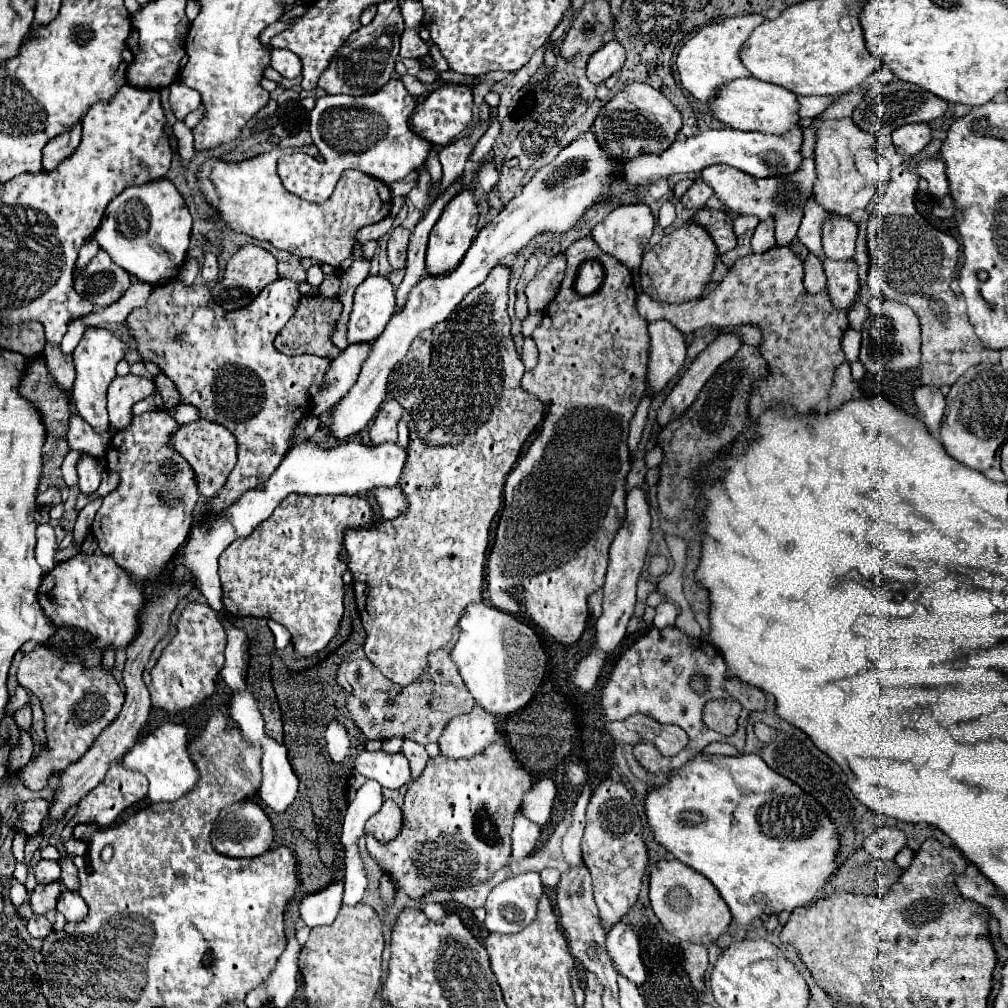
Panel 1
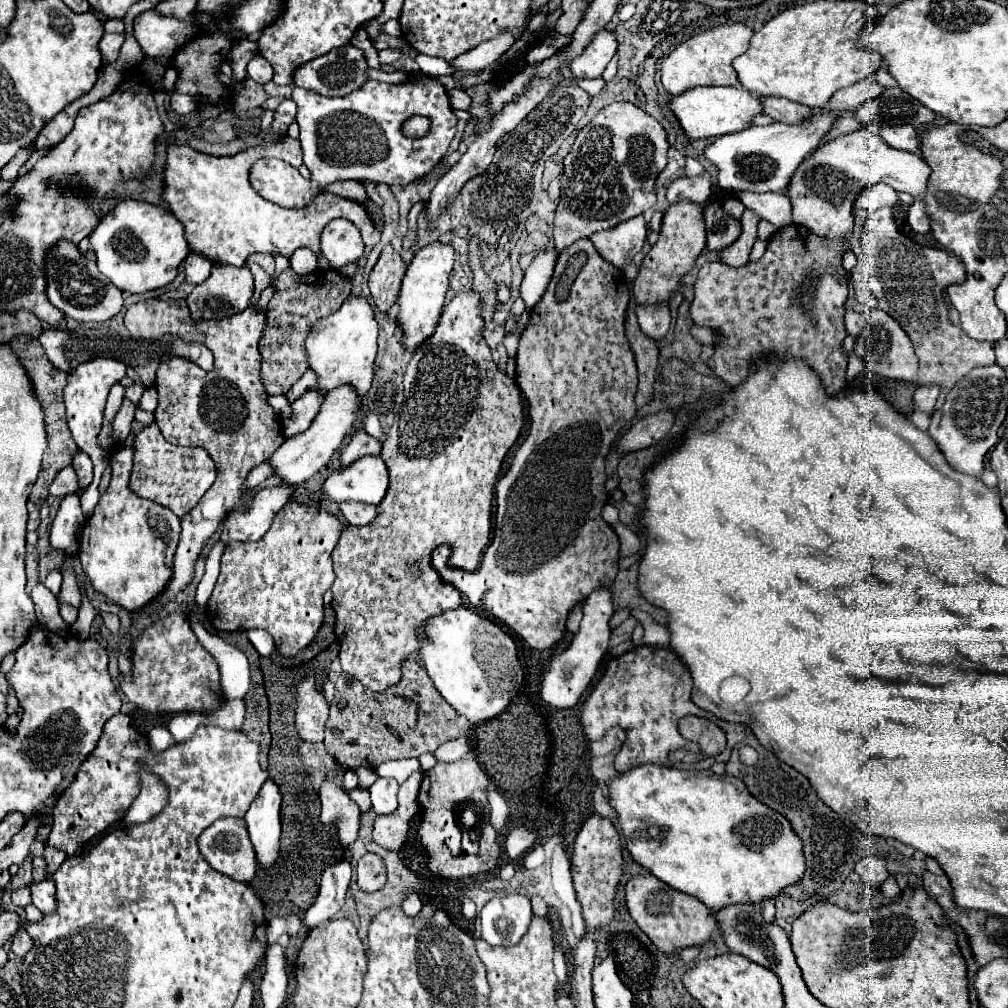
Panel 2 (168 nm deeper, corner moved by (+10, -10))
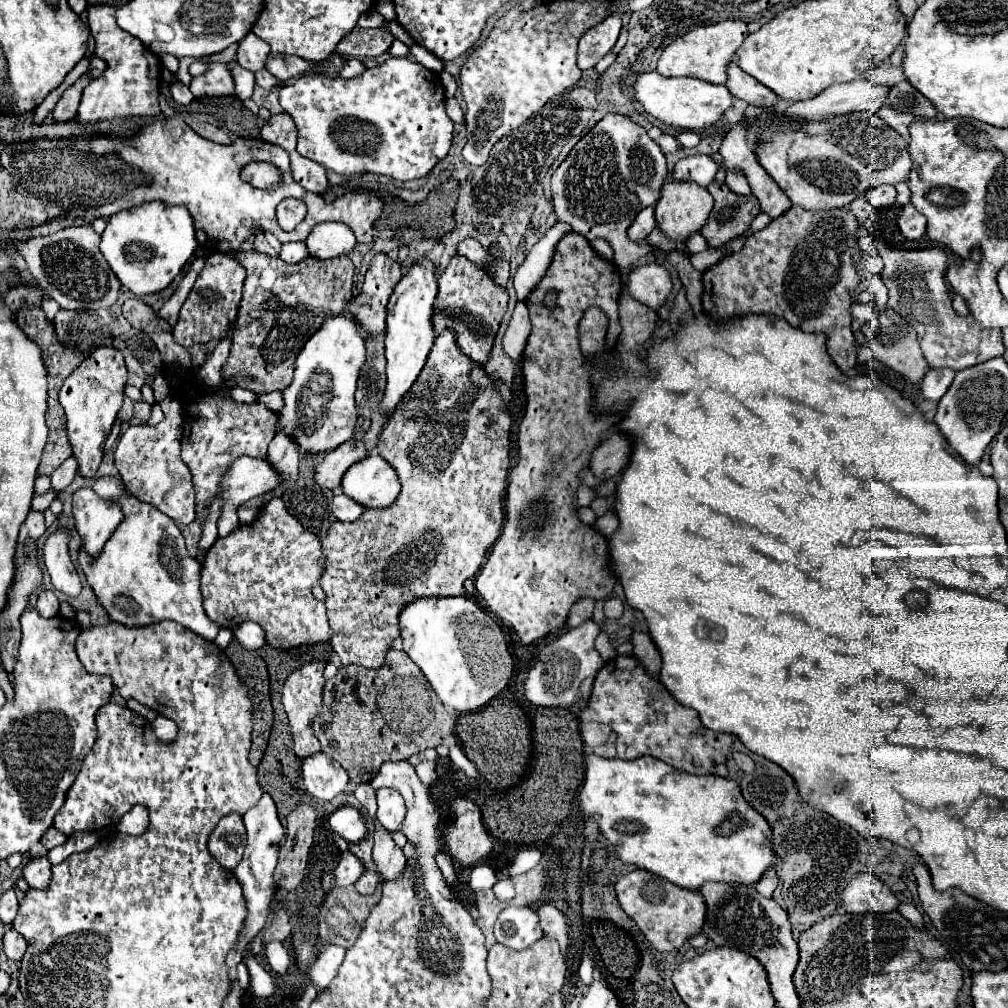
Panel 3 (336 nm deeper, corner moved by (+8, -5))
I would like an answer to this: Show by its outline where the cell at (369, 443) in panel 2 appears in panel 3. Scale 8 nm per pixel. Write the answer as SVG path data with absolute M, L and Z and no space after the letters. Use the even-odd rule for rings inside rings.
M345 441L343 445L339 445L335 451L325 453L325 457L319 459L317 467L315 467L315 481L323 487L335 489L341 483L343 473L357 461L367 457L367 449L363 441Z

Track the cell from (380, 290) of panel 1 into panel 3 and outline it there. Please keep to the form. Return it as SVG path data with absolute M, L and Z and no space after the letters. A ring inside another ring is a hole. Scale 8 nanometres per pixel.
M349 313L327 317L295 361L293 383L283 391L285 407L279 411L277 425L295 435L299 447L307 453L321 453L353 439L359 423L355 391L359 371L367 357L367 335Z

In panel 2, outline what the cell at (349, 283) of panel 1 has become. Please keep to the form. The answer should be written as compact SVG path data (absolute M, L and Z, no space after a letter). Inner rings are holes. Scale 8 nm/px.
M307 370L307 372L303 374L303 378L285 394L285 398L287 398L289 404L291 404L291 402L295 402L297 398L301 398L307 390L311 390L313 386L317 386L317 376L315 376L315 372Z

